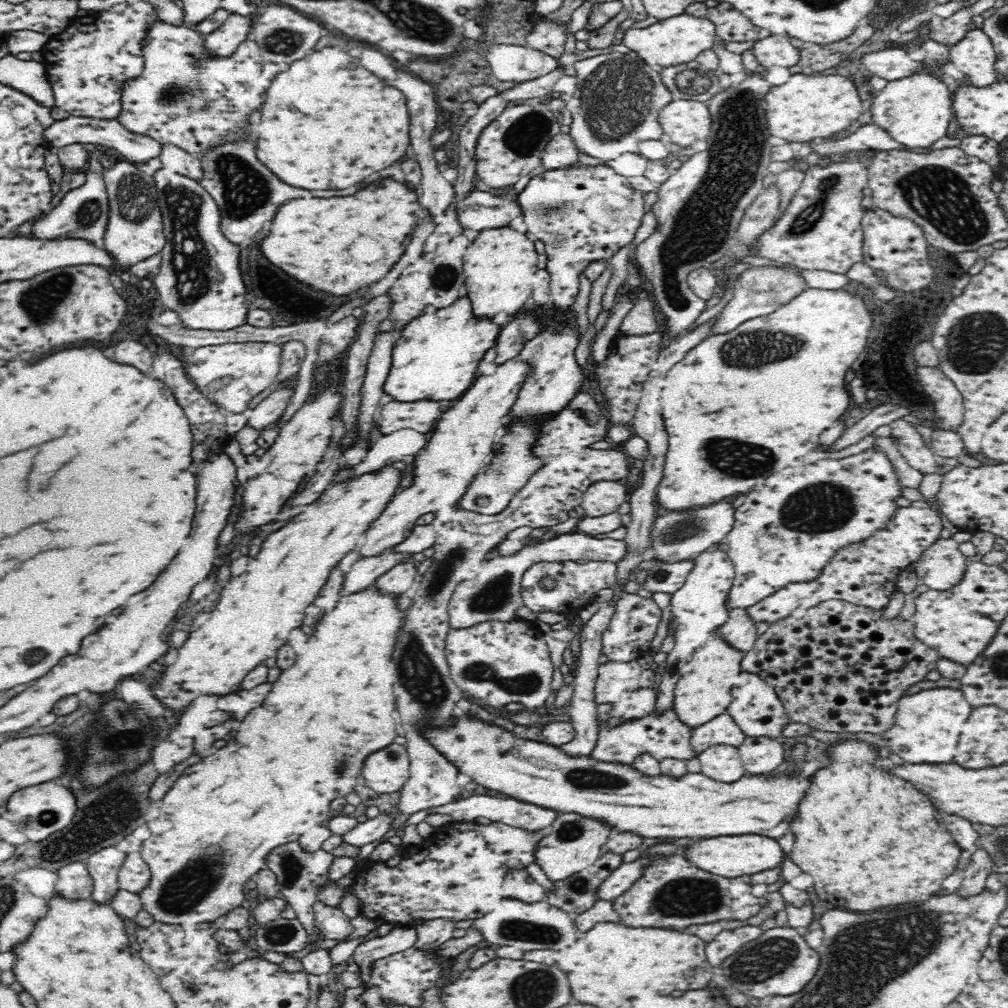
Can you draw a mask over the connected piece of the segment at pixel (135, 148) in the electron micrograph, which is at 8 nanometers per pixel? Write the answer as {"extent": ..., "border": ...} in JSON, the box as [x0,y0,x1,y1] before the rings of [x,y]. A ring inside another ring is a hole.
{"extent":[42,116,162,166],"border":[[[70,116],[64,120],[55,121],[50,127],[42,132],[42,137],[46,142],[53,147],[62,148],[71,144],[88,143],[94,144],[101,149],[106,147],[113,148],[118,151],[120,155],[126,157],[129,162],[141,166],[148,163],[150,159],[162,156],[162,145],[147,136],[134,134],[119,124],[116,119],[114,120],[97,120],[96,118],[76,118]]]}

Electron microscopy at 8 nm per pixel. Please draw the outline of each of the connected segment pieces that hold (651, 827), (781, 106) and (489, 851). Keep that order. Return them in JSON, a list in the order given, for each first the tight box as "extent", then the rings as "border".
[{"extent":[426,718,810,838],"border":[[[458,718],[454,726],[440,730],[426,730],[428,742],[438,748],[446,758],[454,762],[460,772],[470,776],[473,782],[508,797],[551,808],[556,812],[576,812],[590,818],[600,818],[620,832],[634,832],[644,838],[714,838],[714,836],[738,836],[738,834],[766,834],[780,838],[790,830],[796,806],[804,798],[810,778],[786,778],[786,776],[744,776],[738,782],[722,784],[706,778],[704,774],[686,774],[684,778],[670,776],[642,776],[630,765],[598,762],[590,757],[570,757],[557,746],[548,742],[516,738],[512,732],[500,726],[488,726],[480,720]]]},{"extent":[766,74,867,142],"border":[[[791,74],[784,84],[774,86],[766,94],[768,112],[767,129],[771,136],[790,142],[821,141],[824,138],[842,133],[853,122],[867,113],[865,102],[860,99],[856,84],[844,76],[804,76]]]},{"extent":[353,821,548,927],"border":[[[470,821],[452,822],[439,827],[436,835],[425,839],[416,846],[416,852],[408,858],[403,857],[400,864],[388,867],[384,863],[373,863],[353,884],[355,896],[360,900],[360,914],[379,922],[414,927],[430,918],[453,918],[458,920],[477,919],[494,909],[500,901],[504,877],[510,871],[526,869],[536,863],[535,855],[540,848],[539,842],[548,834],[548,829],[530,832],[523,828],[508,826],[501,822]]]}]

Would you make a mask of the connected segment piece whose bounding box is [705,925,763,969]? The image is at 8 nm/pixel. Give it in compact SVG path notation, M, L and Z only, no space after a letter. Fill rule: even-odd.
M746 925L732 930L723 930L709 941L705 948L707 959L718 969L728 954L738 950L746 942L758 938L763 930L758 925Z

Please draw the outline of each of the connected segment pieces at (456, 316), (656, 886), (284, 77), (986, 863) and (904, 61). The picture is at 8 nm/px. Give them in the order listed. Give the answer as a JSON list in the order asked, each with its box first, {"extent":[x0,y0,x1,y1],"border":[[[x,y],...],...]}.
[{"extent":[383,297,501,402],"border":[[[468,297],[459,298],[434,314],[424,313],[412,318],[397,331],[392,366],[384,380],[383,392],[398,402],[459,399],[472,386],[478,362],[486,350],[494,348],[500,331],[501,327],[493,319],[474,317]]]},{"extent":[613,856,766,930],"border":[[[672,856],[668,860],[656,858],[650,866],[645,868],[644,874],[634,881],[634,884],[613,900],[614,910],[619,914],[622,924],[626,926],[652,926],[652,928],[672,928],[680,930],[684,926],[692,924],[710,924],[719,920],[748,920],[760,908],[766,904],[766,897],[756,897],[750,893],[750,883],[743,882],[740,878],[720,878],[714,874],[708,874],[696,866],[690,866],[690,862],[682,856]]]},{"extent":[258,46,410,190],"border":[[[326,46],[314,54],[308,54],[302,60],[296,60],[289,64],[290,68],[286,71],[280,71],[274,79],[270,81],[264,106],[260,109],[260,132],[258,132],[258,156],[262,160],[262,164],[266,164],[280,180],[284,180],[290,186],[296,188],[306,188],[306,190],[344,190],[348,186],[354,186],[358,182],[362,182],[366,176],[380,172],[388,166],[392,166],[394,162],[398,162],[408,150],[408,126],[410,126],[410,118],[408,118],[408,106],[406,106],[406,98],[400,90],[384,84],[378,76],[374,76],[370,70],[366,70],[364,66],[360,66],[360,62],[352,56],[348,56],[346,52]]]},{"extent":[958,847,992,898],"border":[[[976,847],[971,858],[972,860],[964,870],[964,879],[958,889],[964,898],[972,896],[972,894],[980,894],[985,889],[986,878],[992,871],[990,855],[984,848]]]},{"extent":[861,46,920,81],"border":[[[898,46],[865,54],[861,62],[866,70],[888,81],[904,78],[920,68],[920,61],[910,59],[908,52],[898,49]]]}]

